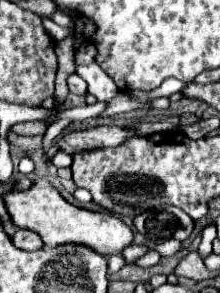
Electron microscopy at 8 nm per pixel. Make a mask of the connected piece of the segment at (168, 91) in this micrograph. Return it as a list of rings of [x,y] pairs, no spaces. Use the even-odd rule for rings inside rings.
[[[166,79],[166,81],[162,83],[162,87],[156,89],[156,93],[158,93],[158,97],[160,97],[160,95],[170,97],[172,93],[180,93],[184,87],[186,87],[184,81],[178,81],[178,79]]]

